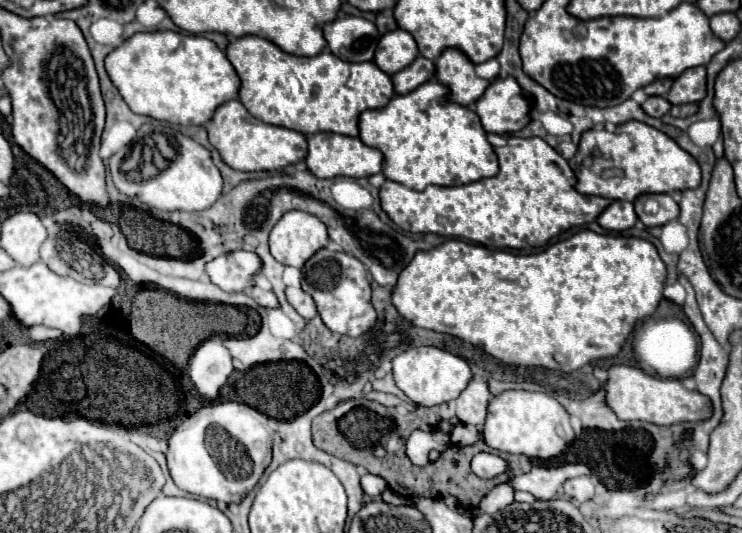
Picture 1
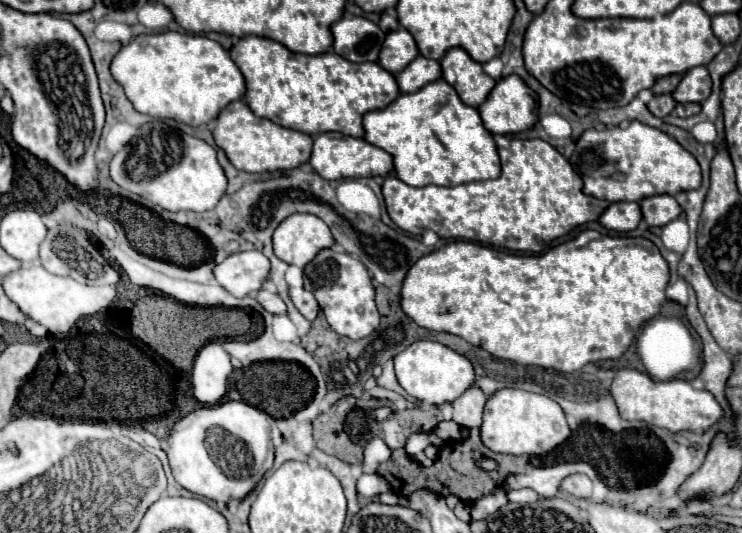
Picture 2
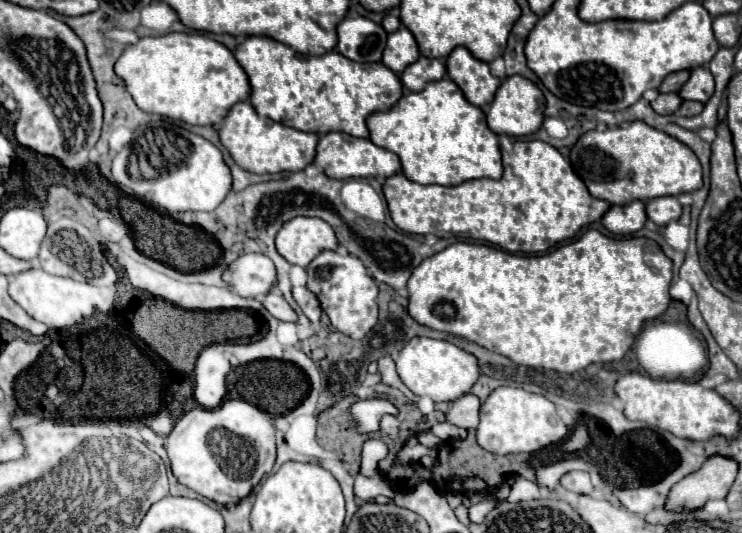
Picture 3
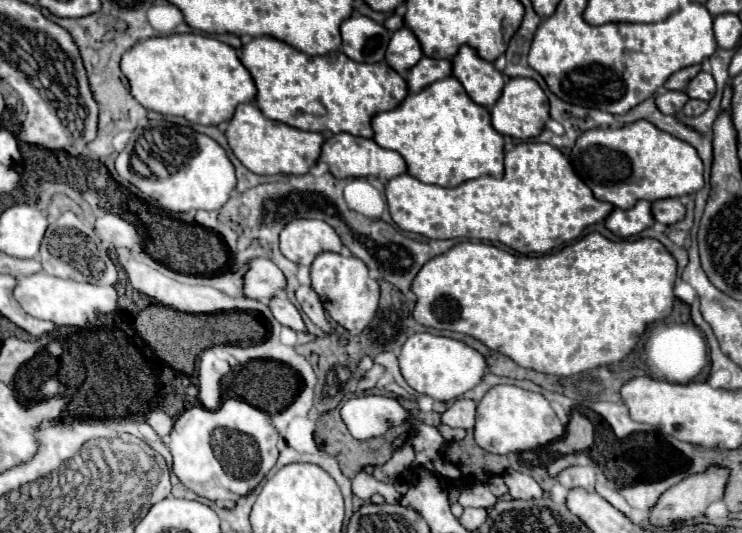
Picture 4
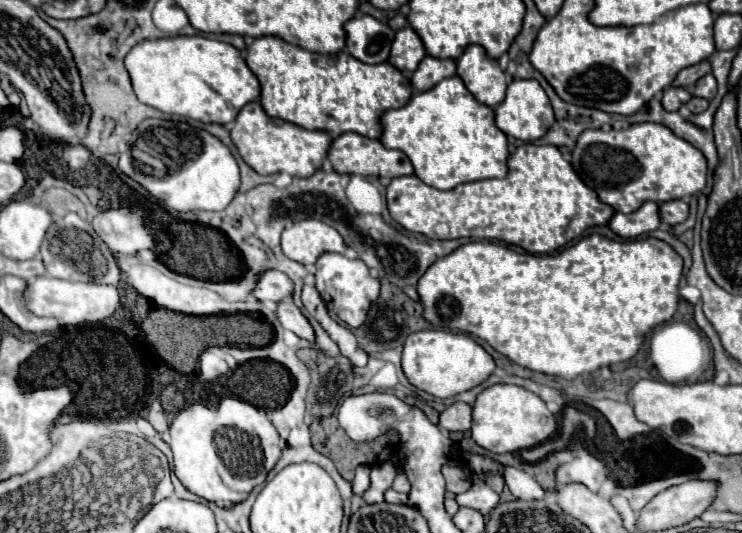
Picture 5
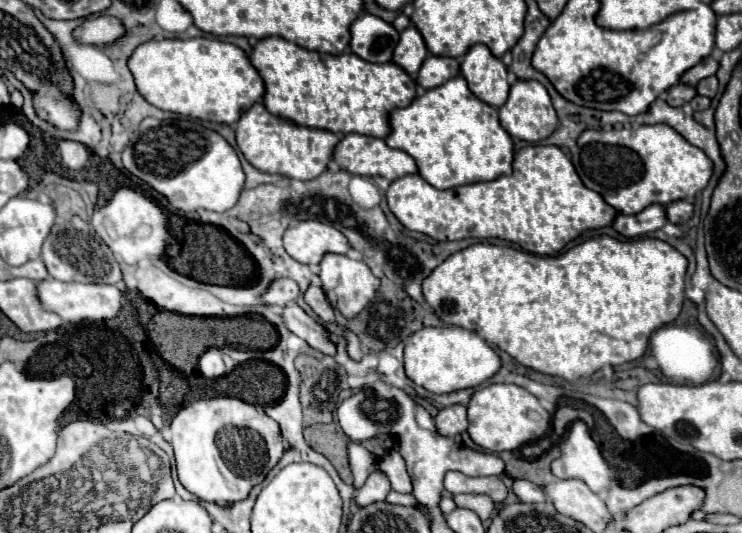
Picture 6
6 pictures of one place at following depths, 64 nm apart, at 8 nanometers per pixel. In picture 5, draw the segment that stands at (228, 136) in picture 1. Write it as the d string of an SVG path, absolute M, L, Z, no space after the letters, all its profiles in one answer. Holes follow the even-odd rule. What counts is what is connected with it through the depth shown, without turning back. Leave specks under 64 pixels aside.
M250 102L238 112L238 118L230 134L244 162L258 174L286 172L294 178L310 178L316 170L320 170L332 144L332 136L328 132L306 130L296 124L270 118L258 102Z

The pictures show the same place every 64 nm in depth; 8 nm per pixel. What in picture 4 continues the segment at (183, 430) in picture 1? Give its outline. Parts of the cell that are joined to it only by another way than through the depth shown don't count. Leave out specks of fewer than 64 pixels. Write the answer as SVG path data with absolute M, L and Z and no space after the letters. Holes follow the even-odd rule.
M236 398L224 400L220 404L220 408L216 408L216 410L208 410L204 406L192 406L192 408L184 410L176 418L174 428L168 436L168 448L174 456L172 470L178 476L178 480L186 488L196 492L198 496L208 498L212 502L226 502L226 500L236 502L238 498L252 492L278 460L276 442L278 442L278 432L272 424L270 416L266 412L260 412L258 408L252 408L248 402L236 400Z

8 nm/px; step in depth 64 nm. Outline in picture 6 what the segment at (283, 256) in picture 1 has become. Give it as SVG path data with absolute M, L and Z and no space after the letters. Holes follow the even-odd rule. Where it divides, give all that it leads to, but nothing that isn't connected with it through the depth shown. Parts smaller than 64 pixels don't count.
M304 220L286 230L284 248L302 264L320 264L324 254L346 254L350 244L348 238L334 226L318 220Z

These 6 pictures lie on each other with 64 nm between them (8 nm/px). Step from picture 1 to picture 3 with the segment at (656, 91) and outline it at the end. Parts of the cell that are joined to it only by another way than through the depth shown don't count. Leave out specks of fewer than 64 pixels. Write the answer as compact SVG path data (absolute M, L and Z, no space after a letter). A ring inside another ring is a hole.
M680 70L680 72L674 72L674 74L666 76L664 82L660 84L658 92L680 92L680 88L688 80L688 76L690 76L690 70Z

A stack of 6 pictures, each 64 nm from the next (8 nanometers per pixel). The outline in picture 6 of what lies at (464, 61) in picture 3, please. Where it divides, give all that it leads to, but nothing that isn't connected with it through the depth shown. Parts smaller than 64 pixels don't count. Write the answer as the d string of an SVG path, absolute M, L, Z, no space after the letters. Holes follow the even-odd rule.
M476 44L468 50L468 54L462 58L460 70L464 74L464 78L468 80L468 88L486 104L500 108L506 100L508 100L508 92L510 92L510 84L508 84L508 70L502 64L500 58L492 56L492 52L488 50L486 44Z

